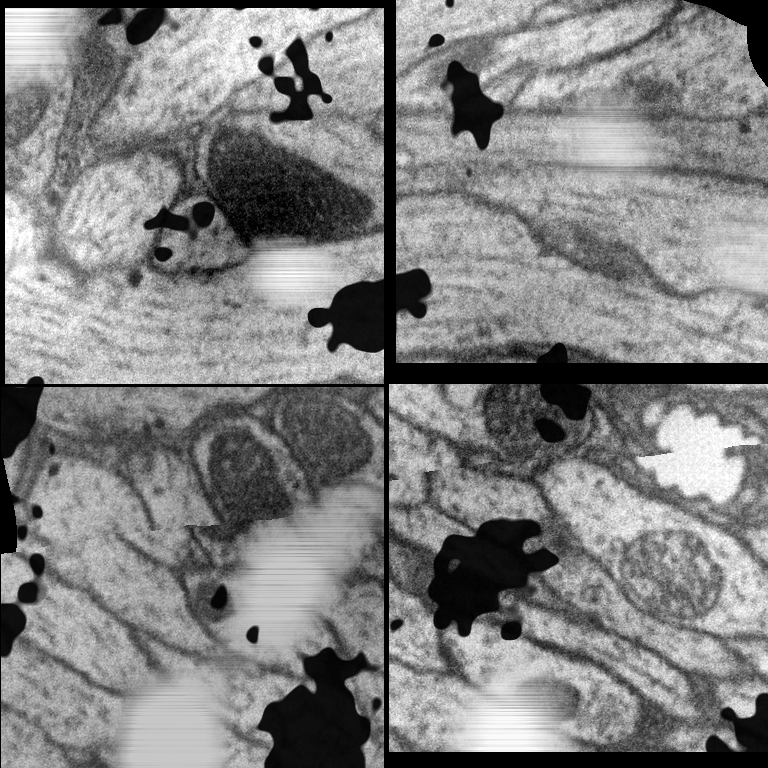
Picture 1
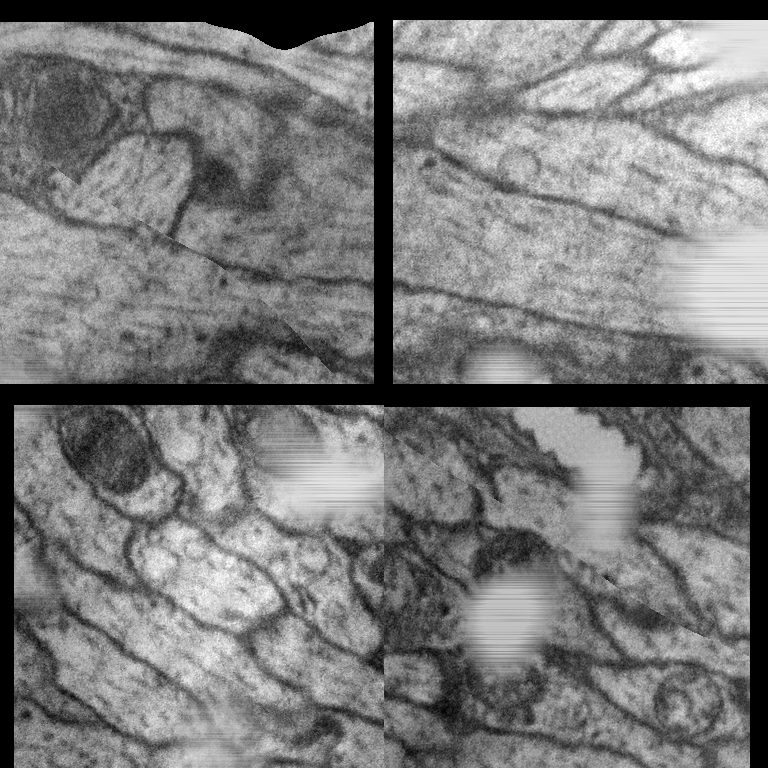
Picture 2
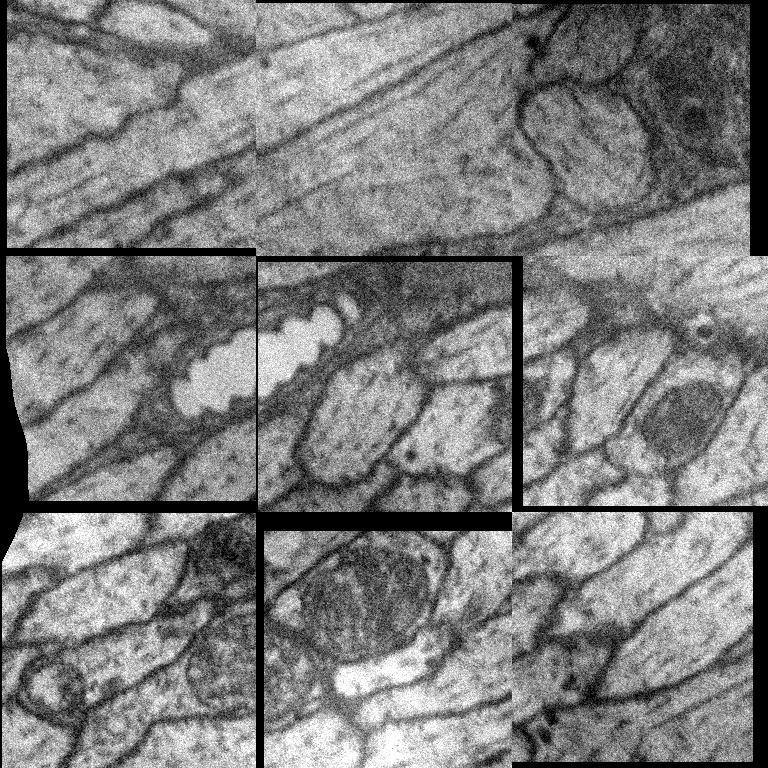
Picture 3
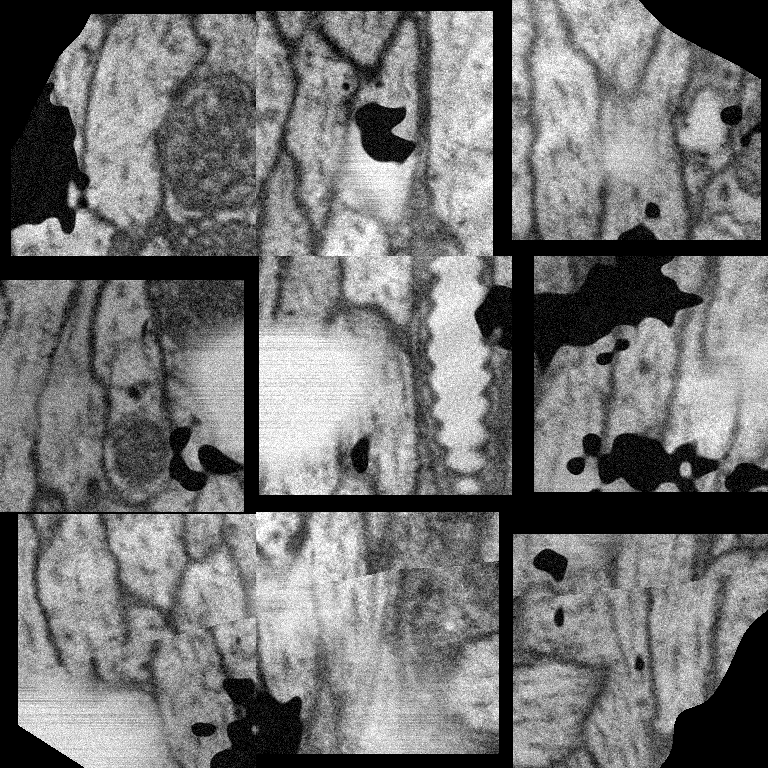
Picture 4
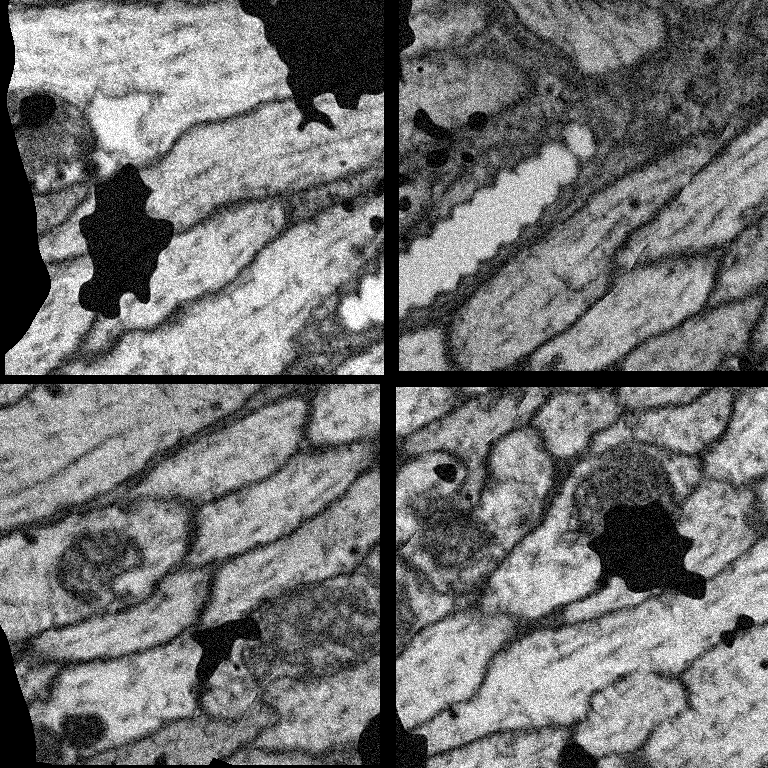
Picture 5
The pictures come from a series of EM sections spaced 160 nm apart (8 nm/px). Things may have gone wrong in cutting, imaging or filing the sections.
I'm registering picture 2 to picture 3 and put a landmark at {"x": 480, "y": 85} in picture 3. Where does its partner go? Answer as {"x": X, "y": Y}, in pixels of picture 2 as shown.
{"x": 287, "y": 112}

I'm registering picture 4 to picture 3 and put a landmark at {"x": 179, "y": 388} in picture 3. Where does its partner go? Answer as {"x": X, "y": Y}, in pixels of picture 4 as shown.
{"x": 449, "y": 212}

